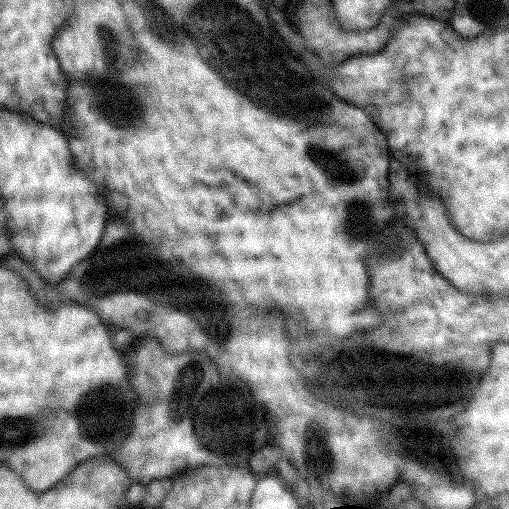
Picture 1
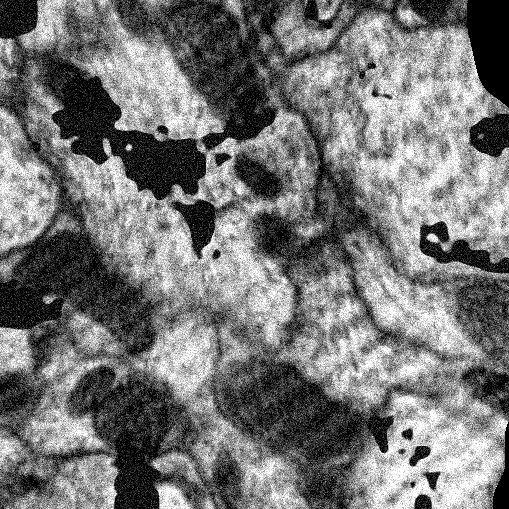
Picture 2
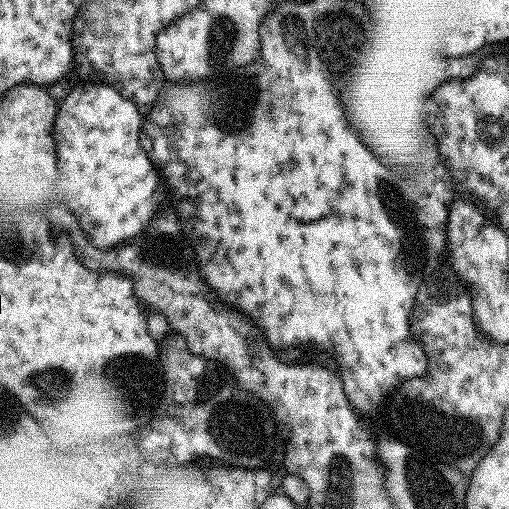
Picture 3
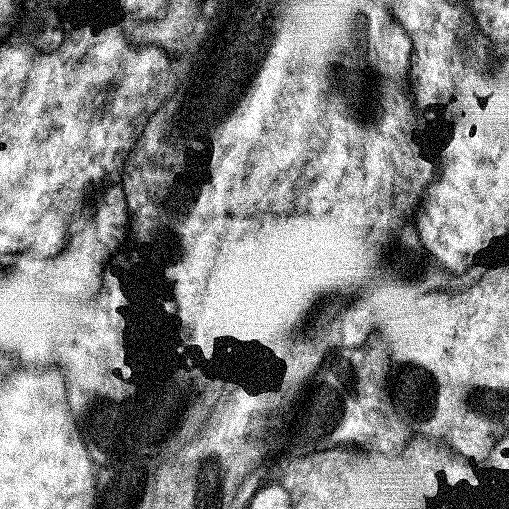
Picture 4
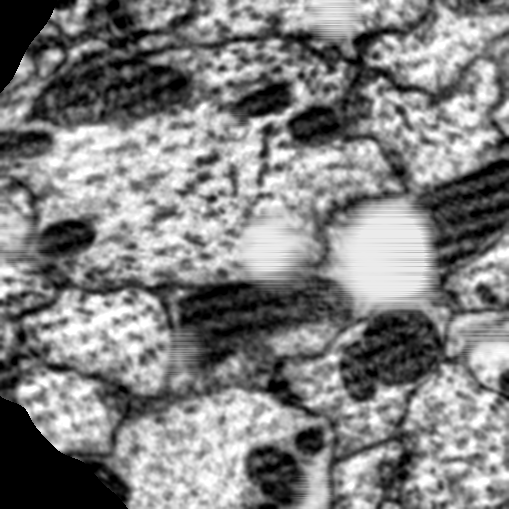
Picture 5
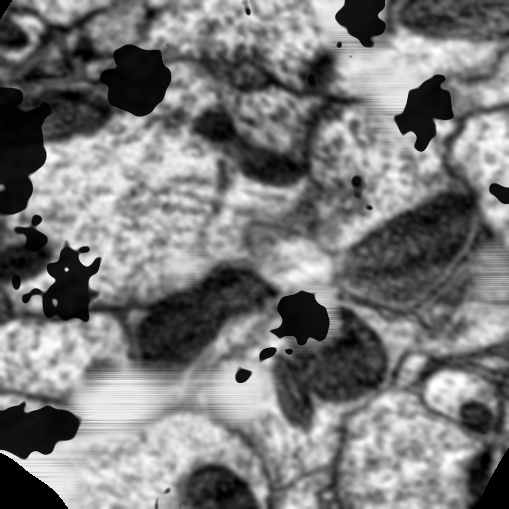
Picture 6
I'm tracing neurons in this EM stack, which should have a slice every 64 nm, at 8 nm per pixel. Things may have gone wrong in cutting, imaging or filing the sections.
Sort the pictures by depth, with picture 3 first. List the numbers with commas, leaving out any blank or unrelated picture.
3, 4, 1, 2, 5, 6

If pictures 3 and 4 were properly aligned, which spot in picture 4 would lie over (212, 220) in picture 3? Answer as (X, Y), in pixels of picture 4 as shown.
(376, 226)

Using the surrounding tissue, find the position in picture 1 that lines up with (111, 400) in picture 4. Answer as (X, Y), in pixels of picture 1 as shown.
(445, 362)

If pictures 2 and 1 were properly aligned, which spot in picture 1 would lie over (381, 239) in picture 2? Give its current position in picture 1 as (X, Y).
(444, 208)

